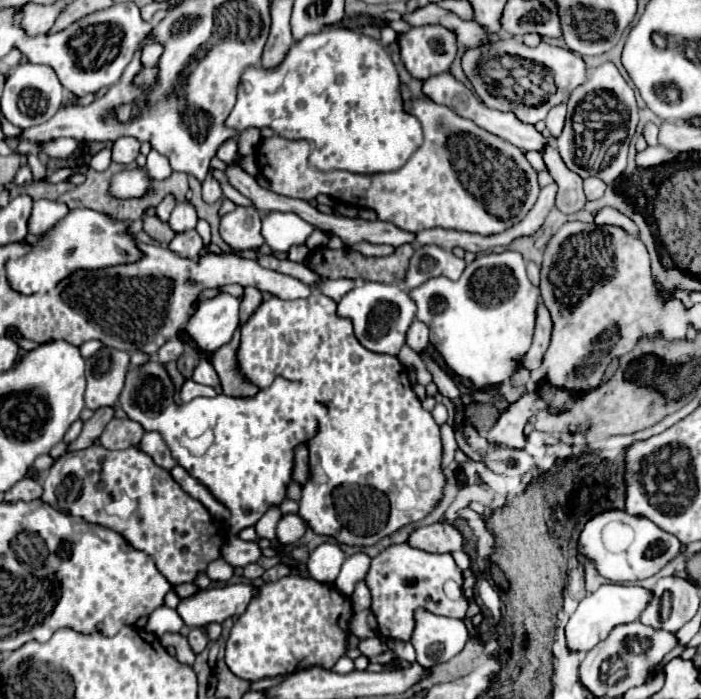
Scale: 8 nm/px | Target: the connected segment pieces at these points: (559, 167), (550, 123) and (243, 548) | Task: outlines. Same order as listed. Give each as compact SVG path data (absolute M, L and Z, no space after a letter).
M548 146L544 150L544 162L548 166L550 176L558 184L556 208L564 214L574 214L574 212L582 210L586 204L586 196L582 190L582 178L566 168L566 164L562 162L562 158L554 146Z
M560 104L560 106L554 106L548 116L546 116L546 128L552 136L558 136L562 134L562 128L564 128L564 118L566 118L566 106Z
M230 536L222 546L222 558L232 566L248 566L258 562L262 550L256 542L244 542L238 536Z

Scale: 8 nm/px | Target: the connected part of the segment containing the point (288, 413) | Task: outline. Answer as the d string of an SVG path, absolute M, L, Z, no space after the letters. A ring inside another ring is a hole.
M154 358L142 366L130 366L118 406L126 412L126 418L138 422L144 432L160 432L176 462L202 482L216 500L230 508L230 534L254 526L268 506L278 506L284 500L286 486L292 480L294 448L316 434L318 420L326 416L326 408L310 400L300 382L290 382L286 378L276 378L270 388L260 390L254 398L218 394L214 398L196 398L184 406L176 406L172 394L166 390L162 392L162 374L166 374L166 368L154 362ZM208 428L214 432L214 444L204 456L194 458L180 446L182 434L200 436Z

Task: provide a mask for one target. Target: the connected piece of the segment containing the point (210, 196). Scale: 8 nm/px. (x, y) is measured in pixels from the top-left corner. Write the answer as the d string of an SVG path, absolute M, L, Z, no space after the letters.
M210 174L206 176L206 180L202 182L202 198L206 202L216 202L222 198L222 188L220 188L220 182L214 180Z

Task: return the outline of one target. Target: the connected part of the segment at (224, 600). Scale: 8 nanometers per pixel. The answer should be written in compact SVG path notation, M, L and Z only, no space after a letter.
M248 584L208 588L194 594L194 598L180 600L176 612L188 628L204 628L212 622L220 624L230 616L240 616L254 594L256 588Z

